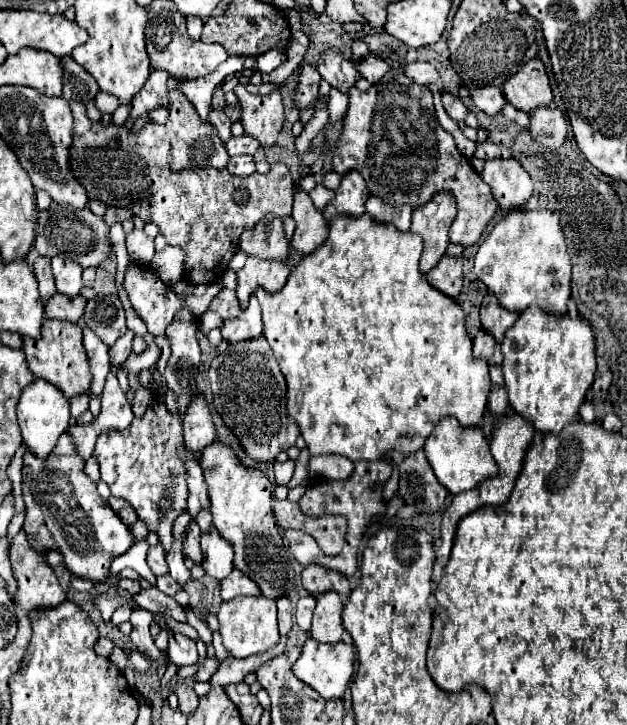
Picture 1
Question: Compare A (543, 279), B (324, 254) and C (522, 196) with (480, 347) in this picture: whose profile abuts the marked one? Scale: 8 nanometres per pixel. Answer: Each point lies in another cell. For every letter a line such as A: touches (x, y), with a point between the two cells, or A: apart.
A: apart
B: touches (477, 358)
C: apart

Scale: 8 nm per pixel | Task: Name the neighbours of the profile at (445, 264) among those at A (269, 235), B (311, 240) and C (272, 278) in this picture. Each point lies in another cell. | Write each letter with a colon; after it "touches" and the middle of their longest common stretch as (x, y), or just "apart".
A: apart
B: apart
C: apart

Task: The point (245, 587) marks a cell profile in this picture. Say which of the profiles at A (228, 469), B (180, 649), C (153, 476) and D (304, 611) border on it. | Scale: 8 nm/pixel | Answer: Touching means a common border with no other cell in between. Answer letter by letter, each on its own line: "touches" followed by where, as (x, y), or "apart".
A: touches (249, 579)
B: apart
C: apart
D: apart

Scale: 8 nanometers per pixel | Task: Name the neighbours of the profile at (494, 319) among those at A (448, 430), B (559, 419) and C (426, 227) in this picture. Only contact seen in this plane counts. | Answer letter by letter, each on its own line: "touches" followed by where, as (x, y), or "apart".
A: apart
B: touches (508, 329)
C: apart

